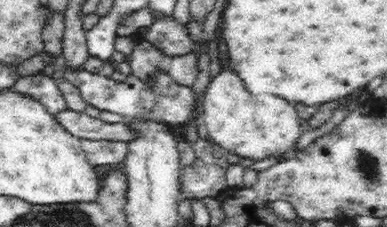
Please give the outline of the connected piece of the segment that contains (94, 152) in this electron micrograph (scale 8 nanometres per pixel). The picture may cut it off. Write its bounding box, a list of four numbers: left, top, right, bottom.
[80,139,129,166]

